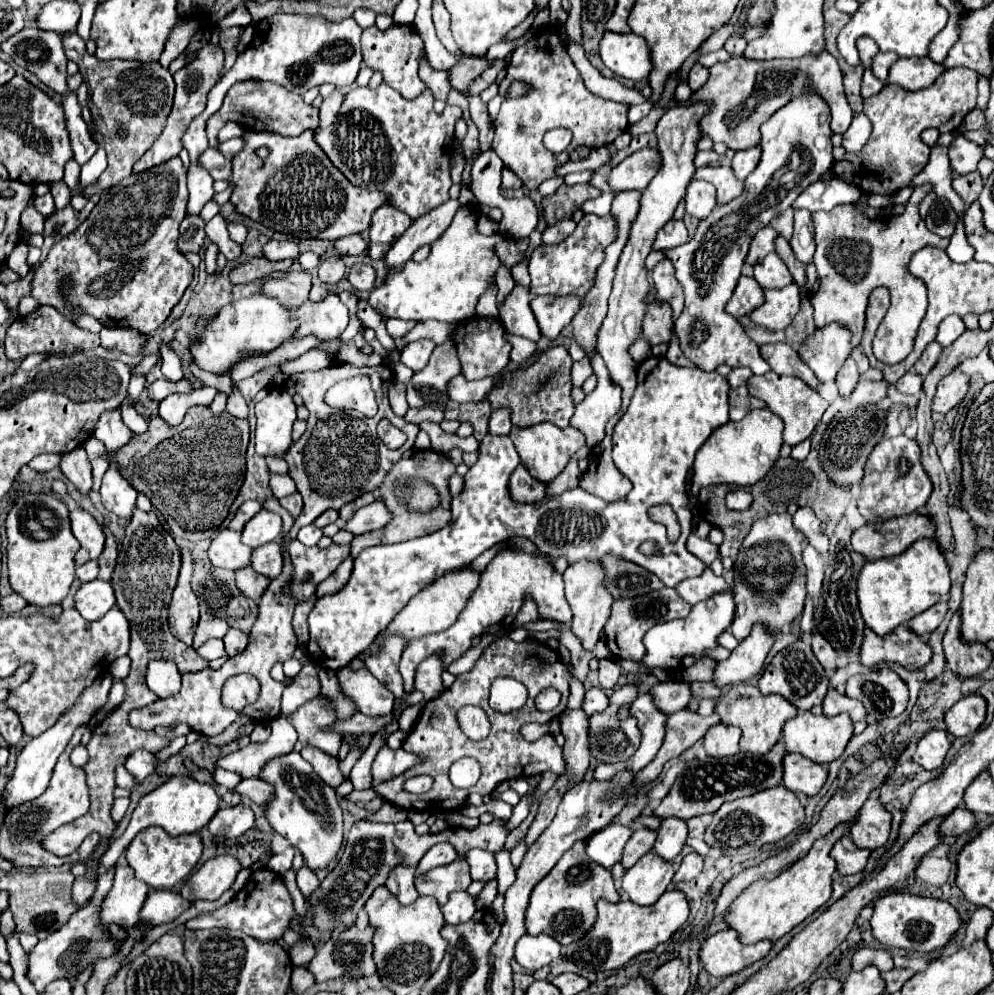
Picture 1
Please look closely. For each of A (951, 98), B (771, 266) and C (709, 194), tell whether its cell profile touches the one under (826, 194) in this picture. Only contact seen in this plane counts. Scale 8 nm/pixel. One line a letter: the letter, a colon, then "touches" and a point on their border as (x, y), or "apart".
A: touches (847, 182)
B: apart
C: apart

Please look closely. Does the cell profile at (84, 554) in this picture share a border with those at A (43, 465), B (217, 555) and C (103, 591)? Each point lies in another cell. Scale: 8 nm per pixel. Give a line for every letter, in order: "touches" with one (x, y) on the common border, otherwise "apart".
A: apart
B: apart
C: apart

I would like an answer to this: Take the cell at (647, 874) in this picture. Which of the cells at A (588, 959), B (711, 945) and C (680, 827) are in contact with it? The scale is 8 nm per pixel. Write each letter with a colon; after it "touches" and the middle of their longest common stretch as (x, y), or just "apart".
A: touches (648, 904)
B: apart
C: touches (660, 856)

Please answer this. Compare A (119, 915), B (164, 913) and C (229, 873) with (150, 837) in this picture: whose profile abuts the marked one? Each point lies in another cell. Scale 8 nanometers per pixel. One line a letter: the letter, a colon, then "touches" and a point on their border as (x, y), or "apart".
A: touches (137, 877)
B: touches (162, 888)
C: touches (186, 878)

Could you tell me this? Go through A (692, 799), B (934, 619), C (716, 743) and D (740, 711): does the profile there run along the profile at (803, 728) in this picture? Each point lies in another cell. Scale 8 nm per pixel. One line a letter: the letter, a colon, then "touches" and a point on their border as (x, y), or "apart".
A: touches (785, 745)
B: apart
C: apart
D: touches (785, 723)

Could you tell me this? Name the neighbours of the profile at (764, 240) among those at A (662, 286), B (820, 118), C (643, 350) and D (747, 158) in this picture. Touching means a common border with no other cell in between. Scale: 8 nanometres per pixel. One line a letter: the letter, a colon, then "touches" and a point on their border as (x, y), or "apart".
A: apart
B: touches (752, 238)
C: apart
D: apart

